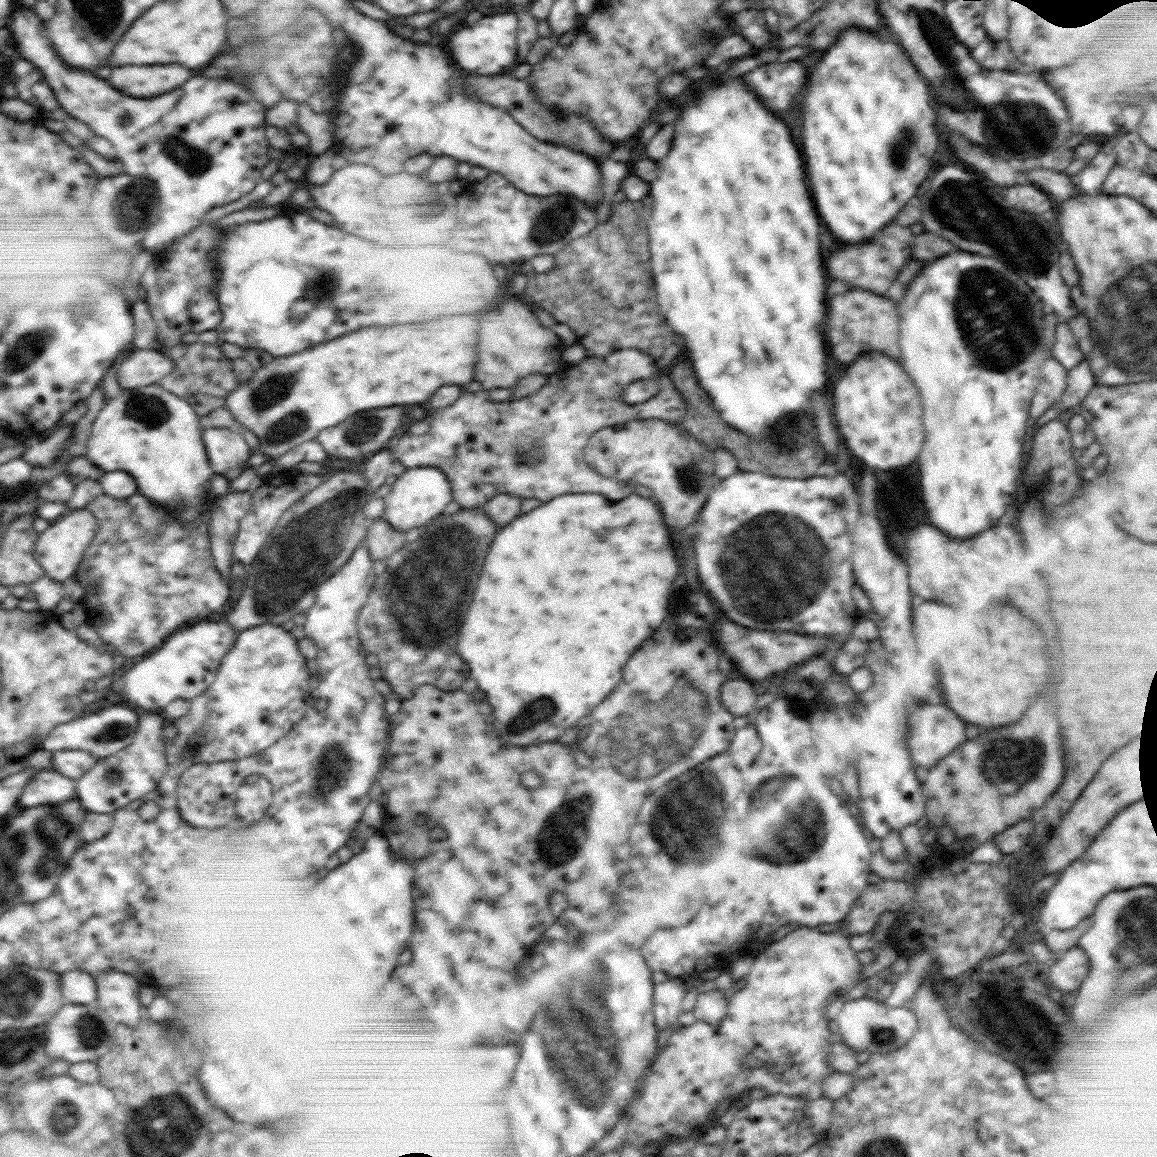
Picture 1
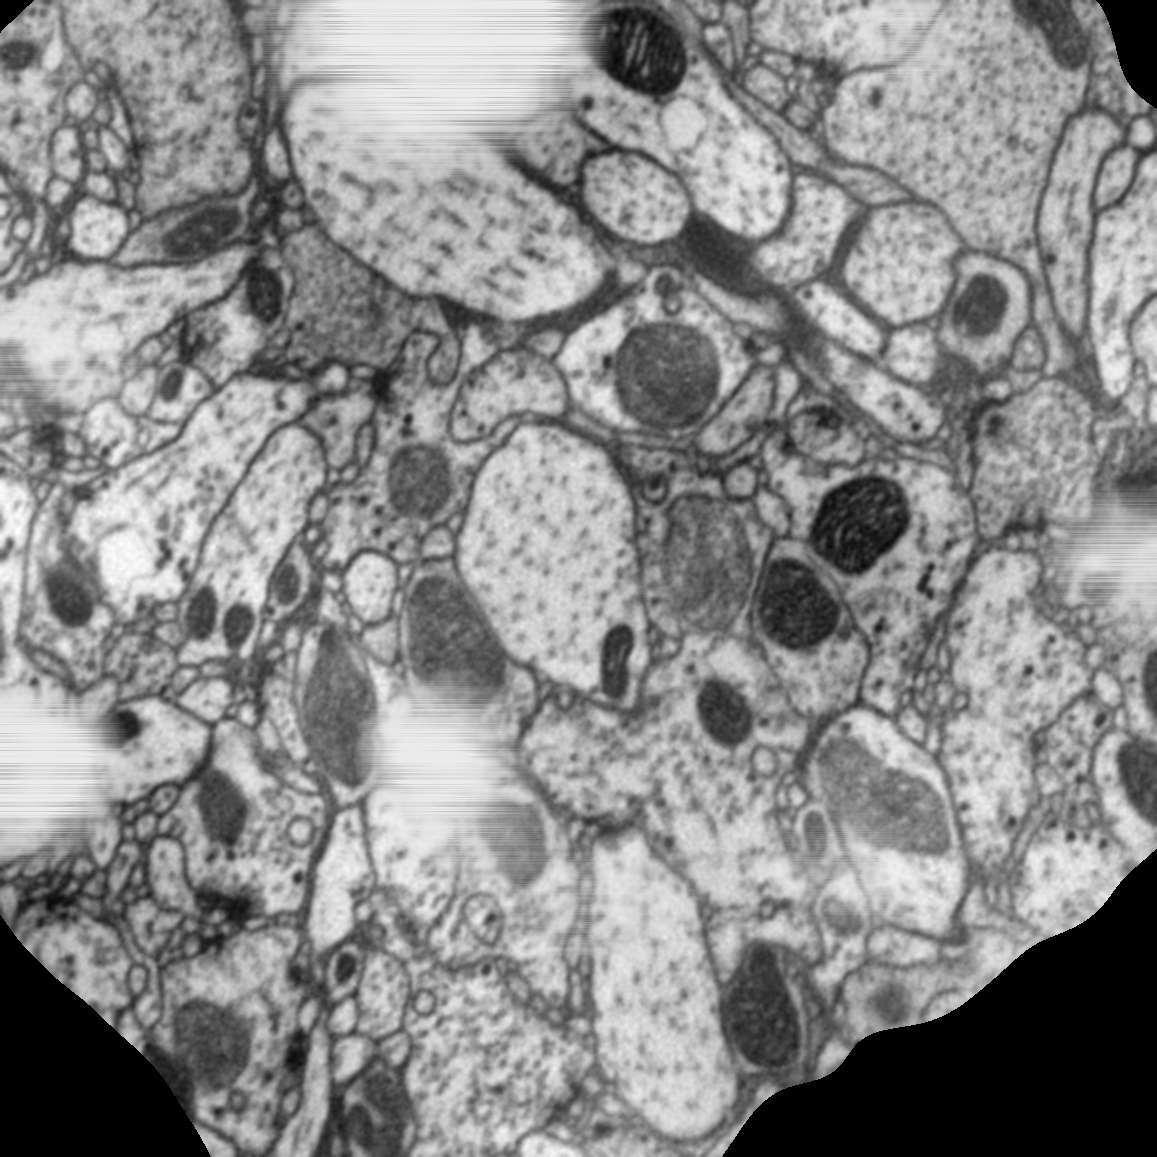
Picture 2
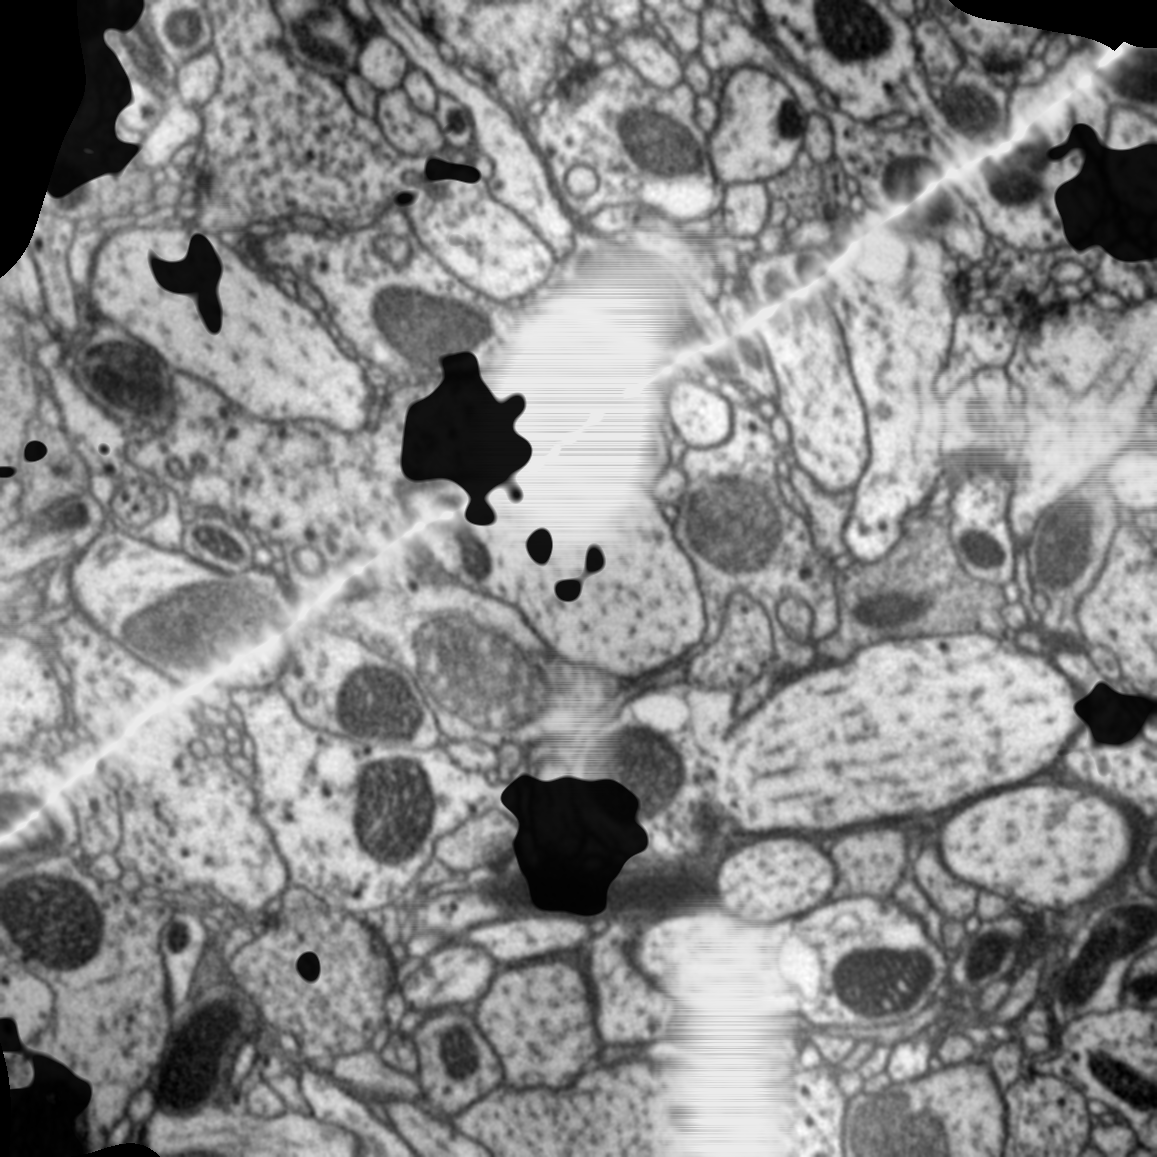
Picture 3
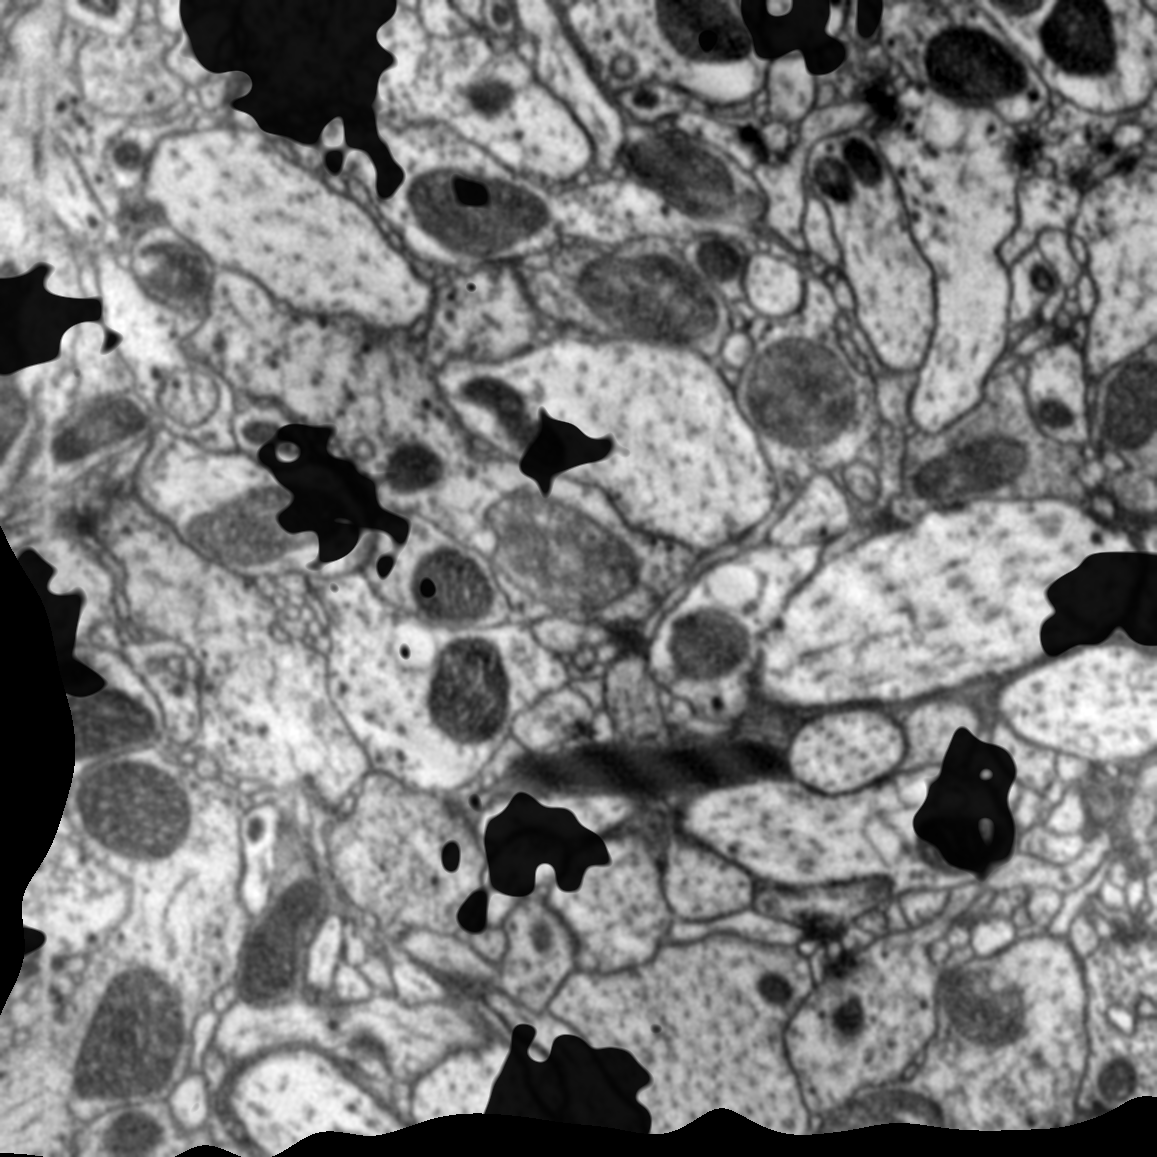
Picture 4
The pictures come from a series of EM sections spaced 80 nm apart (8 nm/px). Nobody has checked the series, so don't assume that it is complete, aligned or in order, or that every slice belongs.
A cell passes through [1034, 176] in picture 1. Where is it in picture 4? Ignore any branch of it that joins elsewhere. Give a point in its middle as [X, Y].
[1082, 938]

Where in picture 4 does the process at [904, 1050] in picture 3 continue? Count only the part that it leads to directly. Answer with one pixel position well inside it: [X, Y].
[990, 936]

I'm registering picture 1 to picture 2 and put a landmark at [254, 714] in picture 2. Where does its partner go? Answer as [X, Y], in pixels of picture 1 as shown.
[245, 494]

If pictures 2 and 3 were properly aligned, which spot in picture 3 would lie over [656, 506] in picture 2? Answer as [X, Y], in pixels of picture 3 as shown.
[549, 674]

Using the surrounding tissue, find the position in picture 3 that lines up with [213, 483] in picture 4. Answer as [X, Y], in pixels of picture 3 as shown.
[157, 584]

